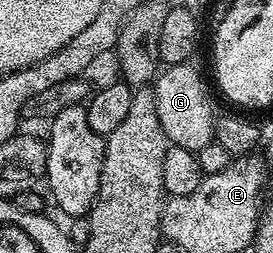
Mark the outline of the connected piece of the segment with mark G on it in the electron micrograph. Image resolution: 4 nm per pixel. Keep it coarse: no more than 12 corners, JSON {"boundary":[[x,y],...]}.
{"boundary":[[188,62],[153,81],[157,118],[174,147],[215,139],[217,109]]}

